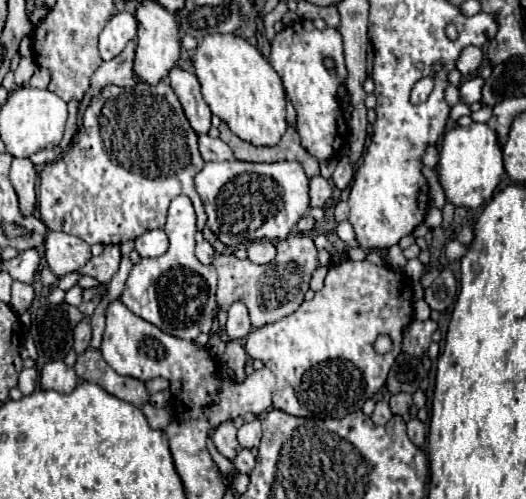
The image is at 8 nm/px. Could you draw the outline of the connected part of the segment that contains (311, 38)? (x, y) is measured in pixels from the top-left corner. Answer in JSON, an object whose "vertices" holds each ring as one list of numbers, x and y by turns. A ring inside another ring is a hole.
{"vertices":[[299,20,295,24,287,26,285,30,281,30,275,36,275,40,271,44,269,62,275,68,275,72,281,76,285,92,287,92,289,100,293,102,293,106,297,110,297,132,299,132,299,138,301,138,301,146,311,156,315,156,319,162,329,160,331,156,335,156,341,150,341,146,345,144,345,138,347,138,347,122,345,122,341,106,337,102,337,88,347,78,347,69,345,62,343,62,343,42,341,42,339,30,329,28,329,26,325,30,317,30,311,20],[325,58,335,60,335,68,333,70,327,70,327,66,323,64]]}

